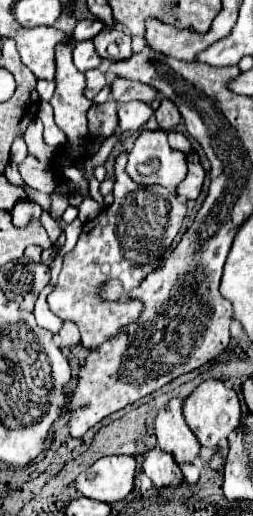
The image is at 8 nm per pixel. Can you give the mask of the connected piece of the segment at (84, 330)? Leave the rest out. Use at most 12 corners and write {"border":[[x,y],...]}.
{"border":[[115,162],[113,204],[83,224],[49,308],[85,348],[143,304],[101,302],[159,268],[185,218],[163,186]]}

